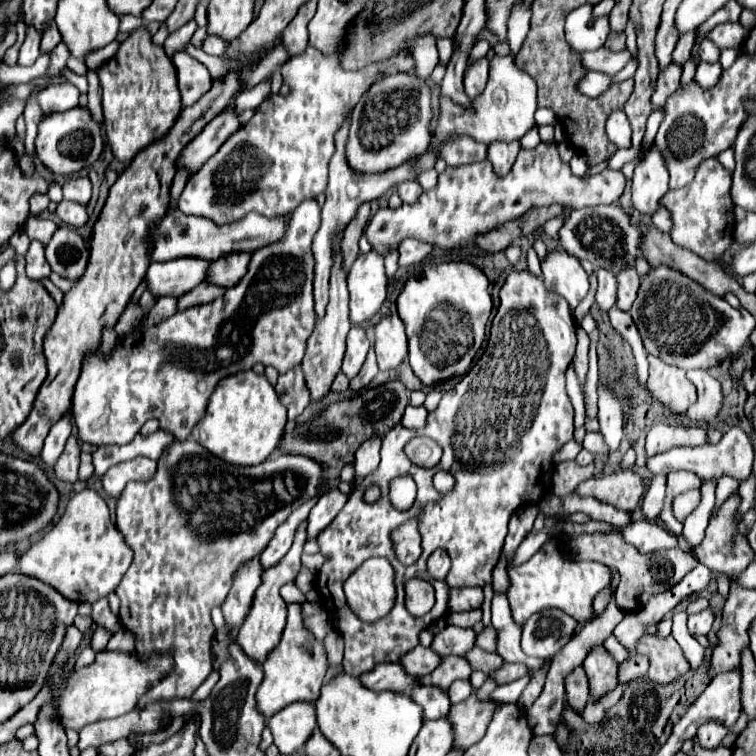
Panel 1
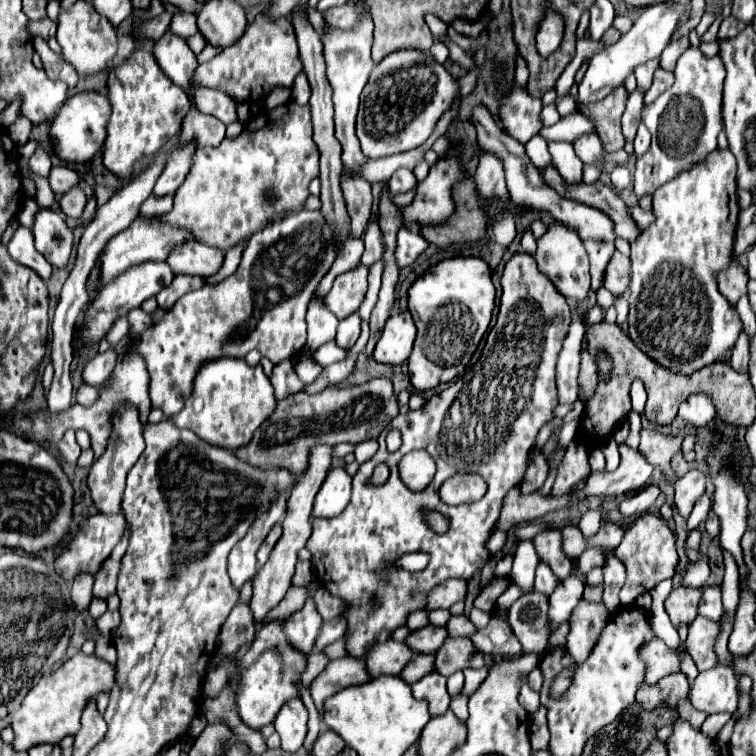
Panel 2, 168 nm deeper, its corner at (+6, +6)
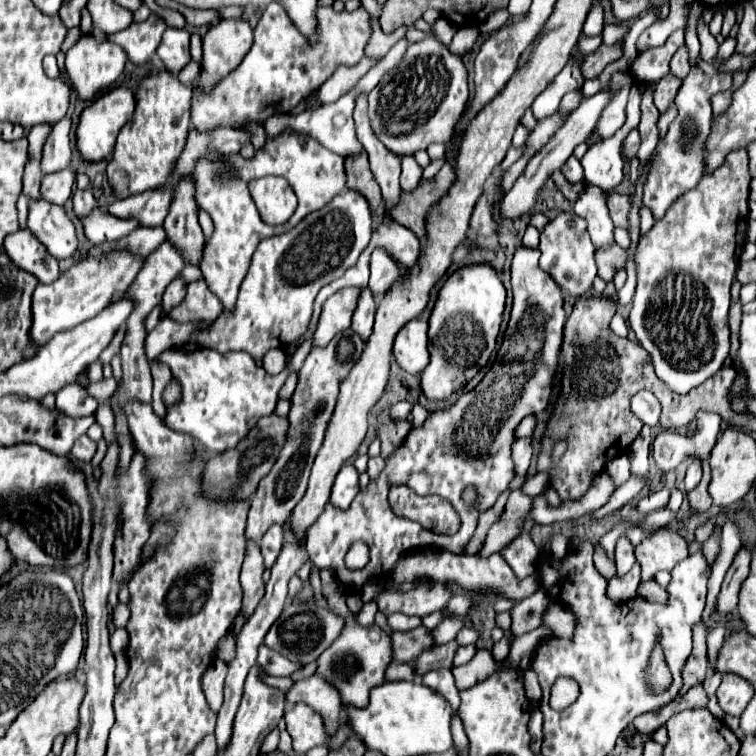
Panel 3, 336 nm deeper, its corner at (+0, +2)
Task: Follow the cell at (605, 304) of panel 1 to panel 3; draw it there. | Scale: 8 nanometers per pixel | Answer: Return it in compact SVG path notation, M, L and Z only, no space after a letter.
M588 183L578 195L578 199L574 201L574 213L588 221L588 233L596 247L614 243L614 237L612 237L614 225L610 221L610 215L606 209L606 197L600 187Z

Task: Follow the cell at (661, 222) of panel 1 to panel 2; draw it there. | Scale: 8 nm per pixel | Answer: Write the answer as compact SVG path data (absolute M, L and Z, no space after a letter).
M634 207L634 209L630 209L630 213L632 213L632 219L636 221L638 229L646 229L648 225L654 223L654 213L652 211L644 211L640 207Z

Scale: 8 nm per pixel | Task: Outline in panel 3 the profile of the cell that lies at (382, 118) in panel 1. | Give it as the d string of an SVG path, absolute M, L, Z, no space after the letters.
M432 37L412 43L404 59L368 93L372 129L376 137L400 157L406 153L414 155L418 149L426 149L432 143L448 143L466 103L468 71L462 57L454 55L444 43Z

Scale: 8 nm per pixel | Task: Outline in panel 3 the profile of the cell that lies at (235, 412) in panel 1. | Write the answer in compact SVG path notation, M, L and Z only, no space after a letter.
M306 341L296 351L296 355L292 355L290 365L278 375L268 375L264 367L258 367L244 351L230 351L220 355L214 349L196 349L194 353L186 353L184 349L168 347L154 361L170 367L172 377L180 383L182 395L178 403L166 407L166 425L170 425L174 431L192 435L212 455L234 449L234 445L256 425L260 417L272 415L280 387L292 371L302 367L310 347L310 341Z

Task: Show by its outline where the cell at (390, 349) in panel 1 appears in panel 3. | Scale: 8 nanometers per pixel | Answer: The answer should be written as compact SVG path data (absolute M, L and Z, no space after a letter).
M416 317L402 327L394 341L394 357L396 363L412 375L420 375L426 369L426 365L430 363L428 321Z

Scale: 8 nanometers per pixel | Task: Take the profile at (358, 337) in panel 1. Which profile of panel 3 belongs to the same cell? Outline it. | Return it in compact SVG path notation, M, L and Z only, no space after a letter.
M366 287L360 291L358 297L358 307L352 315L352 331L356 331L362 339L366 339L372 333L372 325L374 325L374 313L376 313L376 297L372 295L372 291Z

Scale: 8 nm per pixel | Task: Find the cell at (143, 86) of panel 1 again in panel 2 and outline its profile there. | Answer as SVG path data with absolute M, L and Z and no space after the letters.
M134 49L128 59L108 73L106 97L112 105L112 115L106 125L108 135L102 157L104 165L126 181L136 159L156 153L176 133L176 129L180 129L182 119L190 111L190 99L164 75L154 55L144 49Z

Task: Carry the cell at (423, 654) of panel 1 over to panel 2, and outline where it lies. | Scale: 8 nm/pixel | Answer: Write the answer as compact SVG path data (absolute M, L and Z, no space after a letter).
M386 641L376 649L368 651L366 669L372 677L380 675L400 675L400 671L414 659L414 651L406 643Z

